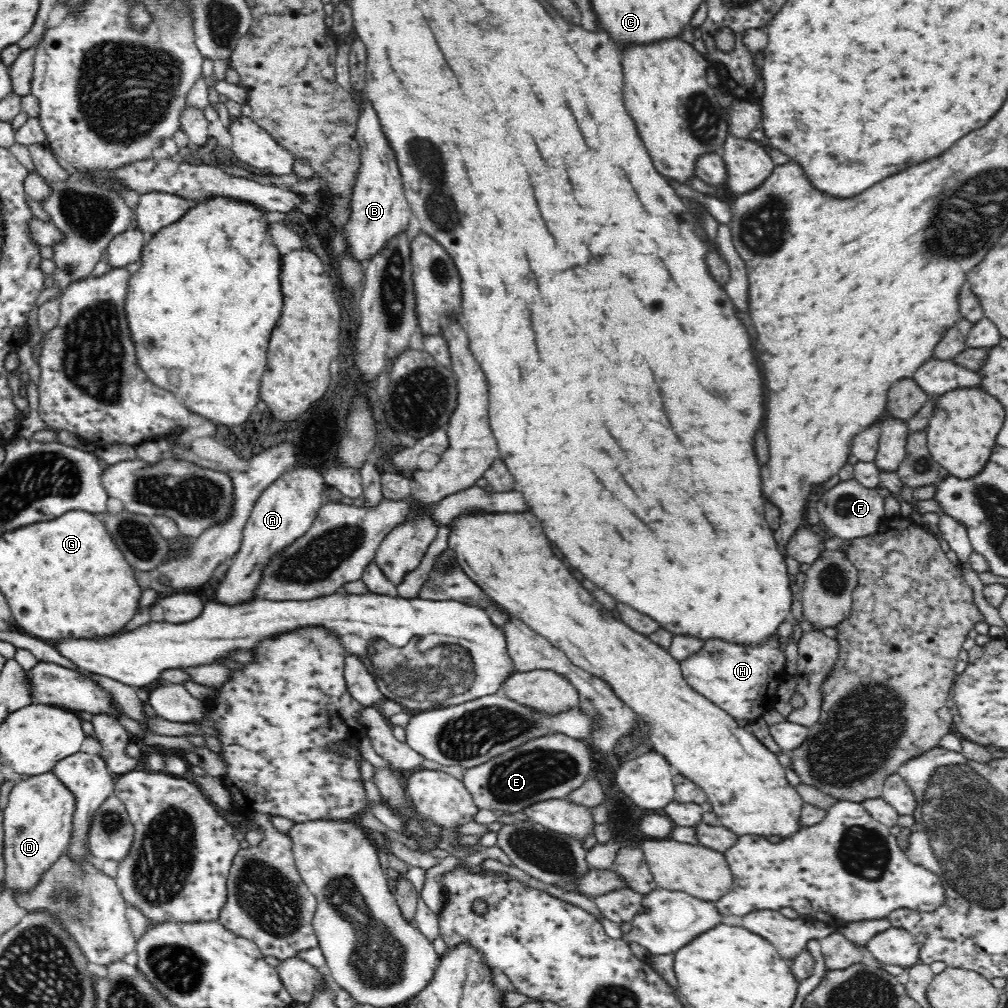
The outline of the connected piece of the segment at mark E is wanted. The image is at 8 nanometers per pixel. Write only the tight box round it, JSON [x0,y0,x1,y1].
[462,734,593,815]

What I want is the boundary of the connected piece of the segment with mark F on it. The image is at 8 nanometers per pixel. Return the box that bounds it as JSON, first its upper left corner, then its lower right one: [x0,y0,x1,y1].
[816,479,885,540]

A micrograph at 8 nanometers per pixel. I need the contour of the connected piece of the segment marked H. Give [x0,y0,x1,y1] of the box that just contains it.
[679,633,787,722]

